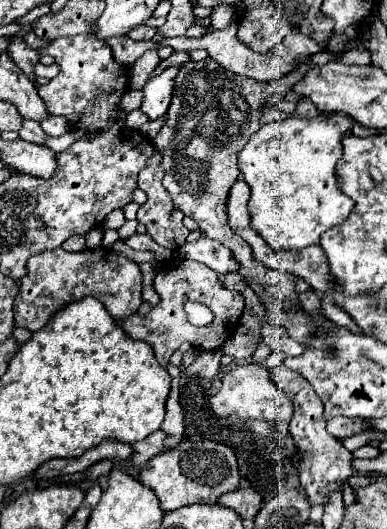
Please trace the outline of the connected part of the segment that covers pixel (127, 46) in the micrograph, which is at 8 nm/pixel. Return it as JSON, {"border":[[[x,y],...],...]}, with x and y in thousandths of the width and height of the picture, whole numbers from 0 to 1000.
{"border":[[[289,68],[289,72],[274,72],[274,79],[284,83],[289,98],[295,98],[295,110],[305,117],[315,117],[315,125],[326,121],[331,129],[341,129],[341,121],[377,98],[377,95],[393,95],[393,91],[408,91],[408,83],[398,83],[393,76],[382,79],[351,79],[331,68]]]}

